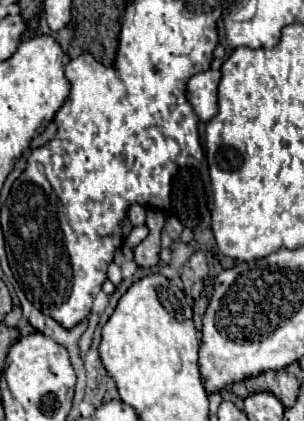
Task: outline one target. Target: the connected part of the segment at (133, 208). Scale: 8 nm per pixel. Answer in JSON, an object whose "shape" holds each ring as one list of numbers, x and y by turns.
{"shape":[[130,205,128,217,130,217,132,225,144,225,144,221,146,221,146,209,142,205]]}

